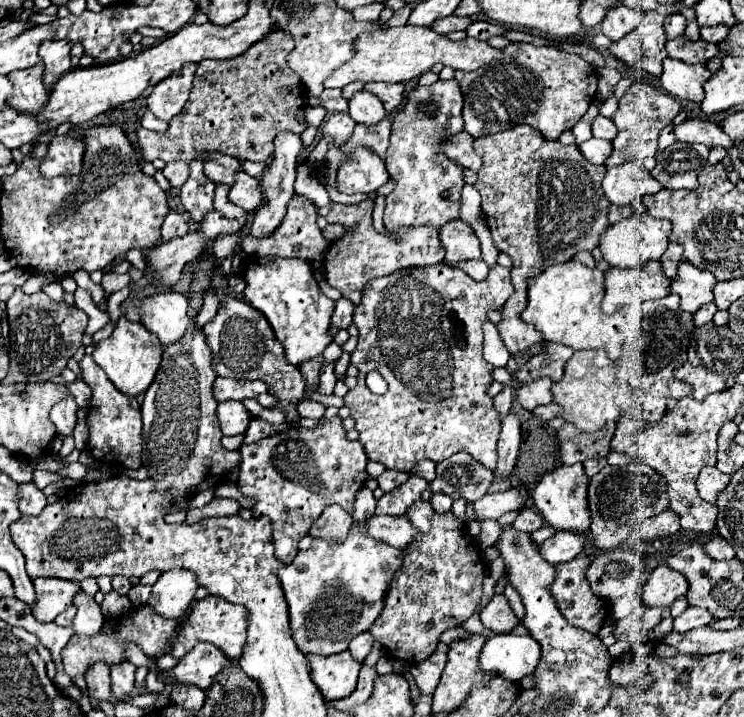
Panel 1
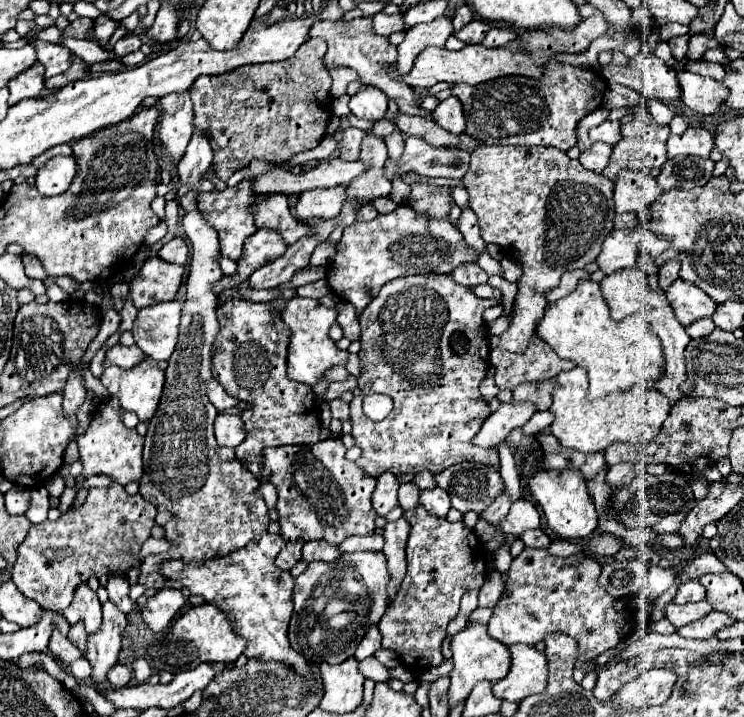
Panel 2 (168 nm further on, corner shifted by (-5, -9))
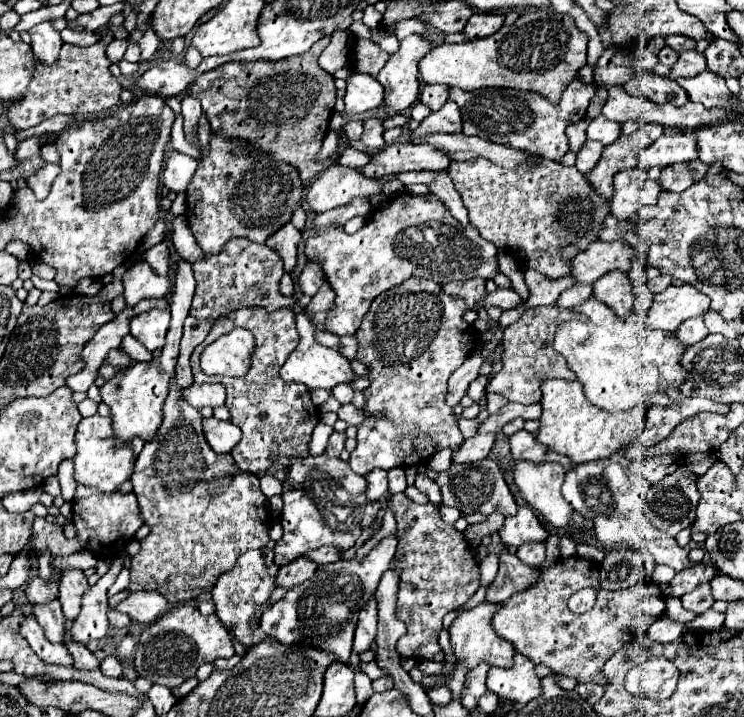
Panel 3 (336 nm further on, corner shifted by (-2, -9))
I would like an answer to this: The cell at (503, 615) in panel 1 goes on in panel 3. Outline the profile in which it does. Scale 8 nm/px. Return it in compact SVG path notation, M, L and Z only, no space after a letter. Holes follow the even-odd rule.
M570 557L558 559L554 565L540 567L538 571L540 577L536 585L514 593L500 603L500 609L492 617L494 631L534 663L542 663L554 673L574 677L578 683L604 685L602 667L612 653L632 641L638 631L648 631L664 613L664 595L660 589L652 581L638 581L638 585L622 591L598 591L592 611L576 615L568 609L568 599L578 589L598 587L596 563L582 557Z

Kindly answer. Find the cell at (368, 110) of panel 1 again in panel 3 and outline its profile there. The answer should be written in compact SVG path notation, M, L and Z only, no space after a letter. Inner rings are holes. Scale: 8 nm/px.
M354 73L348 81L344 101L348 115L362 115L384 103L384 87L374 77Z

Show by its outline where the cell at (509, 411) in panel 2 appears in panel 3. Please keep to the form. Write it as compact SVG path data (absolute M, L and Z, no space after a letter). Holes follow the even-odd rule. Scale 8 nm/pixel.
M476 433L474 437L464 441L462 449L452 455L452 461L454 463L466 463L466 461L474 463L474 461L480 461L480 459L486 459L492 445L494 445L494 439L496 439L494 433L484 433L484 435Z

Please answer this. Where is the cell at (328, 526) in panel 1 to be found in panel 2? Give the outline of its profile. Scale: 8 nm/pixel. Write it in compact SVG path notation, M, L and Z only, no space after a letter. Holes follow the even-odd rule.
M309 541L303 545L303 555L301 561L311 563L311 561L335 561L337 557L341 557L341 551L337 549L337 545L329 545L325 541Z

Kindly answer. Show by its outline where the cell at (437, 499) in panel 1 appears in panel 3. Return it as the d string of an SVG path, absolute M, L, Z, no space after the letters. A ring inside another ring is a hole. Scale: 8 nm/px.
M418 473L414 485L416 485L416 489L418 489L420 493L424 493L424 495L430 499L430 503L434 503L436 507L442 505L442 493L440 493L438 485L436 485L430 477L426 477L424 473Z

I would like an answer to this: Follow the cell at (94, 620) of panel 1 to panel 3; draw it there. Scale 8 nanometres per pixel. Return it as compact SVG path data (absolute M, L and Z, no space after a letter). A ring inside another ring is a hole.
M68 569L60 581L60 603L64 617L74 621L82 609L82 597L88 589L88 581L80 569Z

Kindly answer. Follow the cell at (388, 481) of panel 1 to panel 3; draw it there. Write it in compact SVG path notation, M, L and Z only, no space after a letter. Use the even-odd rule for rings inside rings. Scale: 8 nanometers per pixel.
M374 469L366 475L368 481L368 489L366 495L370 497L370 501L380 501L386 493L388 493L388 479L386 479L386 471L382 469Z

